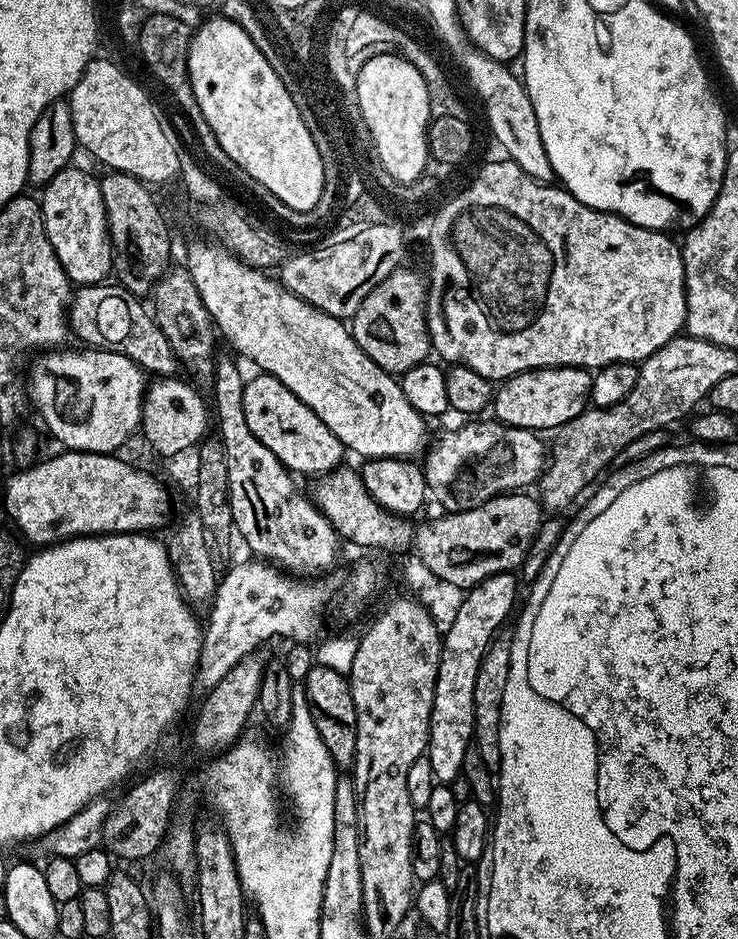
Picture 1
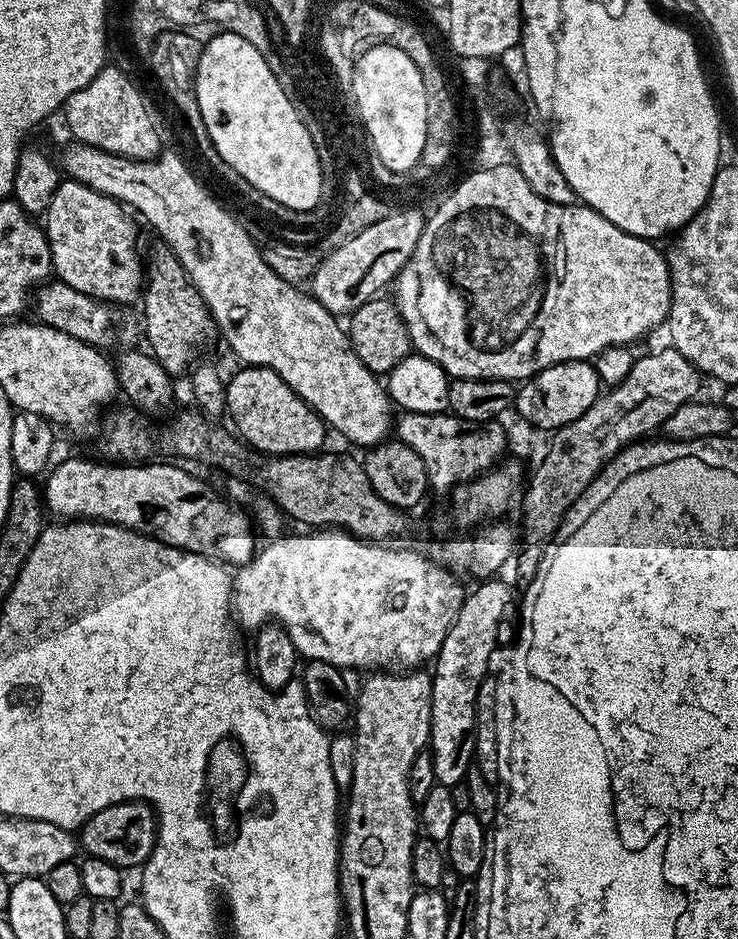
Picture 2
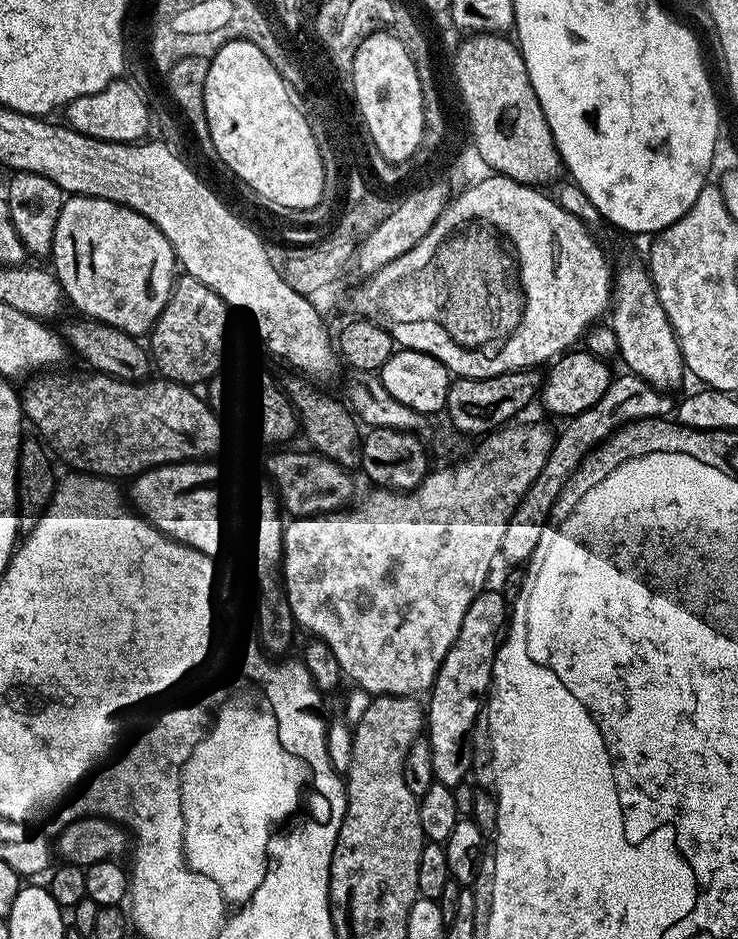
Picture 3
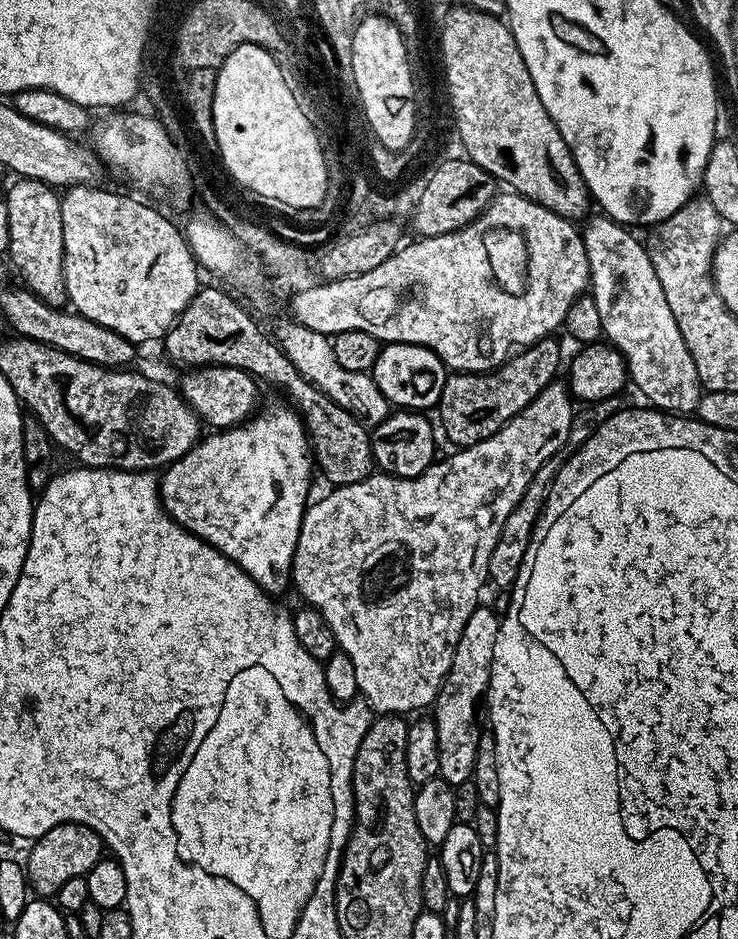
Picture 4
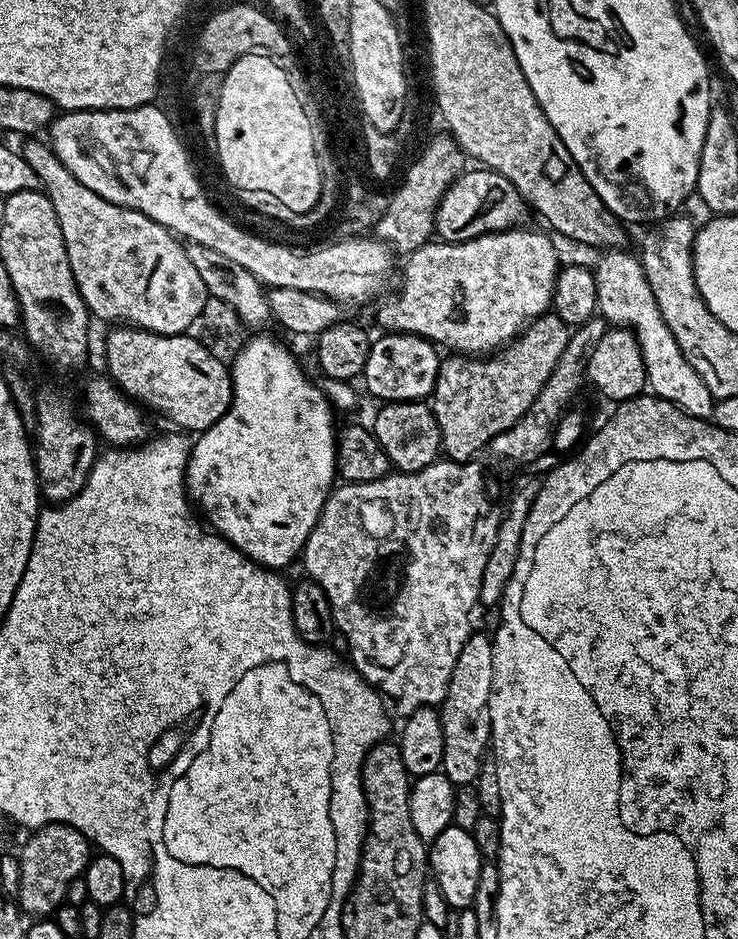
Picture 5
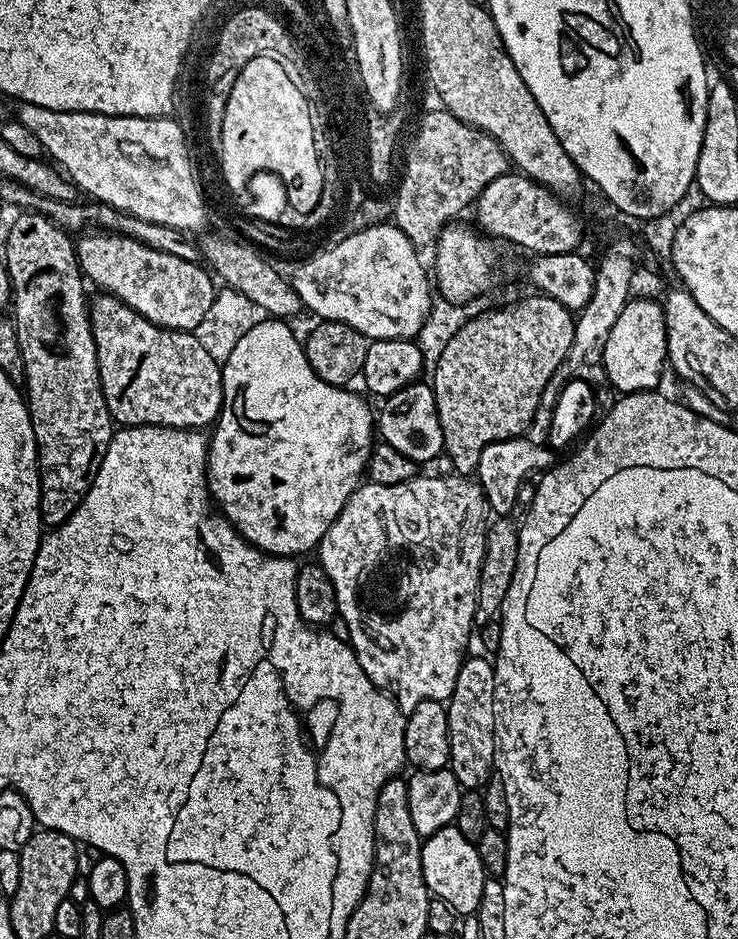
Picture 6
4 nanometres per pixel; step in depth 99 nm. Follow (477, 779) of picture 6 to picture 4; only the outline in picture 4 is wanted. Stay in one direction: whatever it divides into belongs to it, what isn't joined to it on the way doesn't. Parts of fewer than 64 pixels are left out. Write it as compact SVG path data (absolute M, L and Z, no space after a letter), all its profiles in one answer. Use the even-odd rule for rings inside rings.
M477 606L472 611L466 626L462 630L462 638L458 638L458 646L454 650L454 658L444 679L444 685L440 688L440 693L436 695L434 719L438 730L439 779L445 780L447 784L453 786L472 778L474 758L478 754L478 742L482 731L480 716L482 720L482 705L485 703L488 683L490 682L490 666L494 658L494 642L498 638L500 621L499 615L495 616L490 609L484 608L484 606Z

